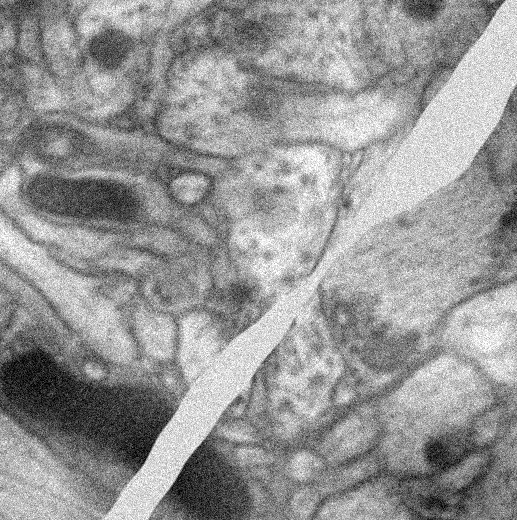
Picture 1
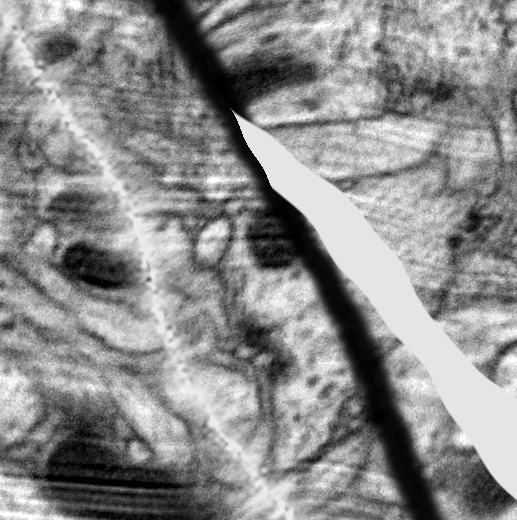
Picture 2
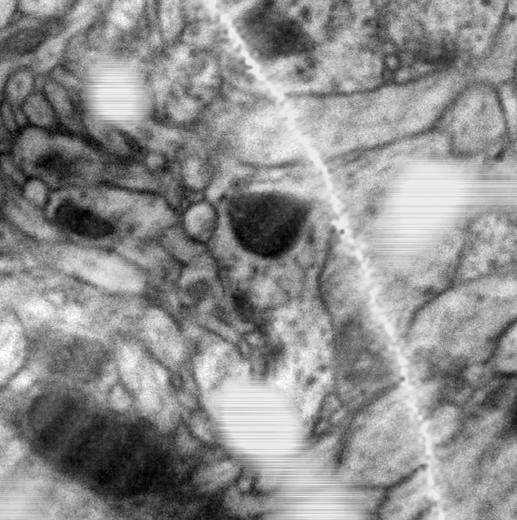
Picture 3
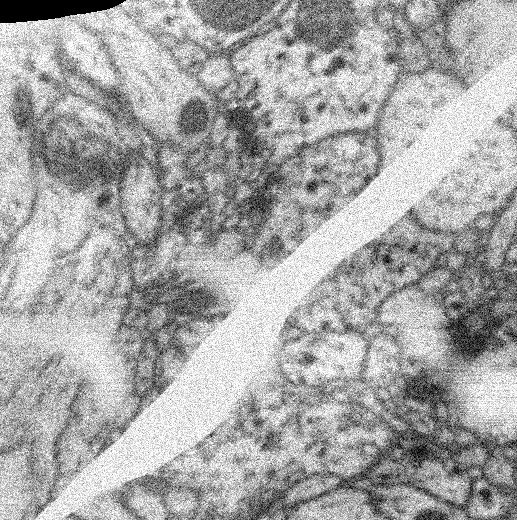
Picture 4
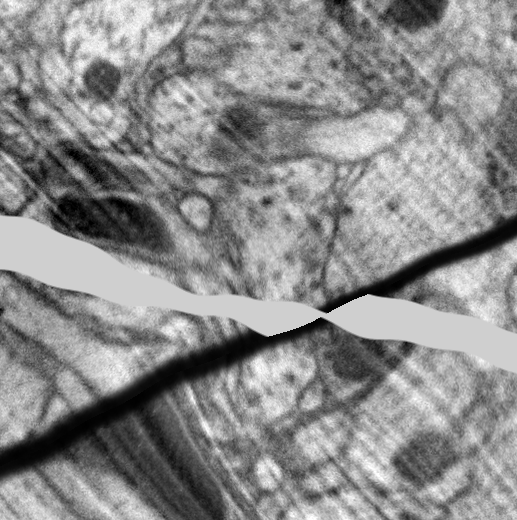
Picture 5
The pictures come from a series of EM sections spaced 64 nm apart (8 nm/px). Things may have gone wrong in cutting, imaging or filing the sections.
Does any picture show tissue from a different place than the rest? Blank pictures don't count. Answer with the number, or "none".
4

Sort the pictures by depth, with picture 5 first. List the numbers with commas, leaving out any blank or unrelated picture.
5, 1, 2, 3

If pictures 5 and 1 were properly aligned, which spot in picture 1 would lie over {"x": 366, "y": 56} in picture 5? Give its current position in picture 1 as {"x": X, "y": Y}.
{"x": 369, "y": 35}

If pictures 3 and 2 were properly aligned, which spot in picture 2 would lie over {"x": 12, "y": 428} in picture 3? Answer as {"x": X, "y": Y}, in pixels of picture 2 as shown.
{"x": 30, "y": 486}

